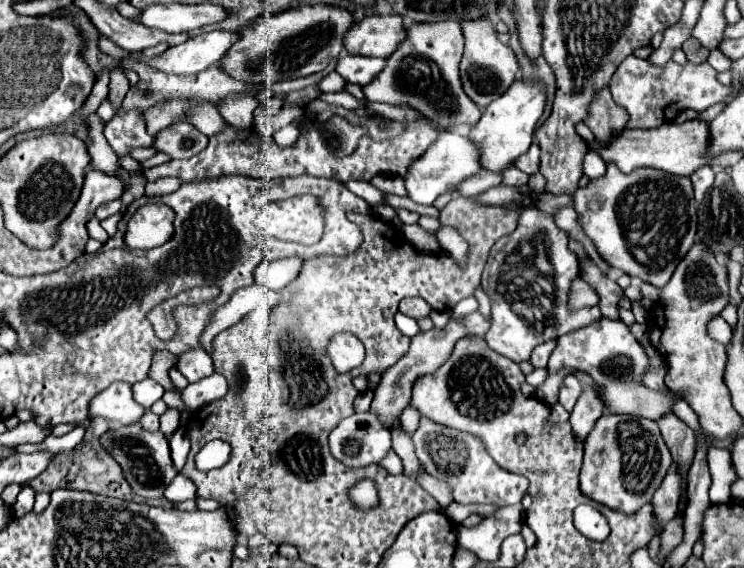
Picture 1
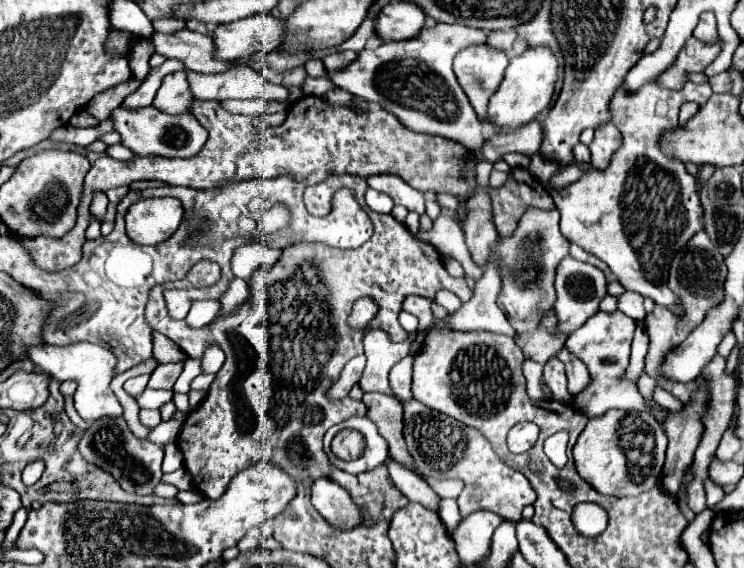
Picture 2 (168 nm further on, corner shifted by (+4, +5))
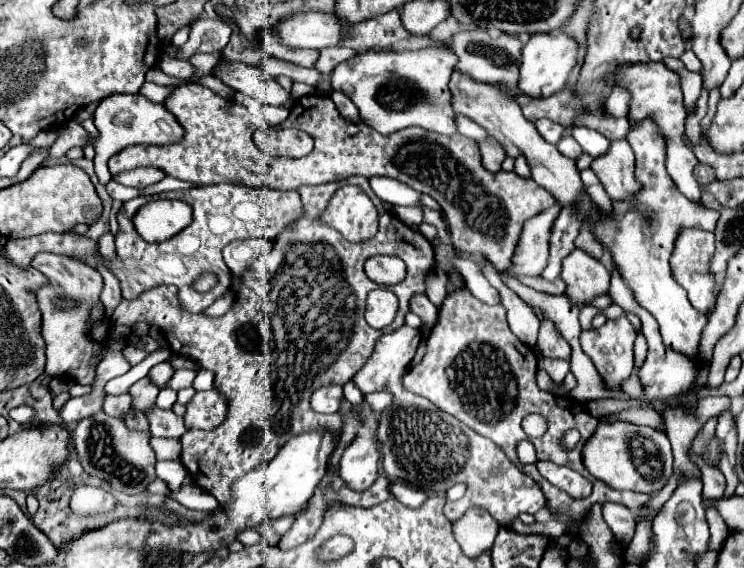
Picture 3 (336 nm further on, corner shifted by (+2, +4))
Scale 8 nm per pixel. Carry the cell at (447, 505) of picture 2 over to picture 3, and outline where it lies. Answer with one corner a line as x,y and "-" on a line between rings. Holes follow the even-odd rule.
392,483
390,489
392,489
390,493
392,493
398,501
402,501
404,505
408,505
408,507
418,507
418,505
426,499
426,493
424,493
424,491
406,487
404,483

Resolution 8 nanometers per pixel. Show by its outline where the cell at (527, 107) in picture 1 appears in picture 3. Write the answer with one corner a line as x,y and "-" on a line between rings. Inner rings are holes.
536,33
530,35
528,43
522,47
522,67
520,67
520,89
532,97
546,97
562,89
568,81
572,67
578,61
578,43
566,33

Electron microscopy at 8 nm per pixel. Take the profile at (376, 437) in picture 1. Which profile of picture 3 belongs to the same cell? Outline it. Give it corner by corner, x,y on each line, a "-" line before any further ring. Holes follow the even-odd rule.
358,435
344,451
340,461
340,477
352,491
364,491
378,479
380,453
376,453
376,439

